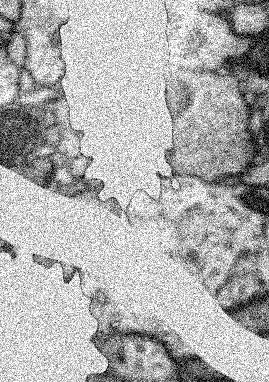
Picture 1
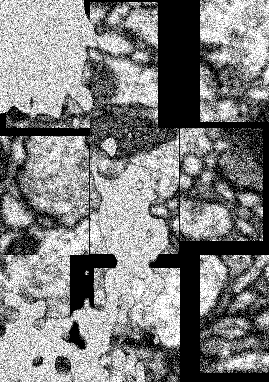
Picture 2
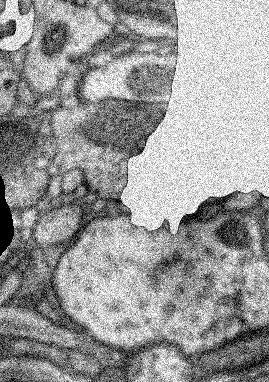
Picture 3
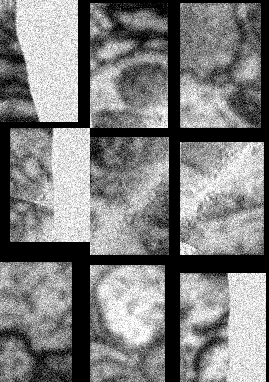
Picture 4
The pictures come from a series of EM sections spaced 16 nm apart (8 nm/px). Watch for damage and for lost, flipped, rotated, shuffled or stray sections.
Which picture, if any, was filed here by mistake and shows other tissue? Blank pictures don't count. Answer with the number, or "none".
none

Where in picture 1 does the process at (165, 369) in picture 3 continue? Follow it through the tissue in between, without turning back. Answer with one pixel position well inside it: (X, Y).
(140, 363)

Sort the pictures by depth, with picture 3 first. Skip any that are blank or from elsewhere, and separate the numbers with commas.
3, 1, 4, 2

